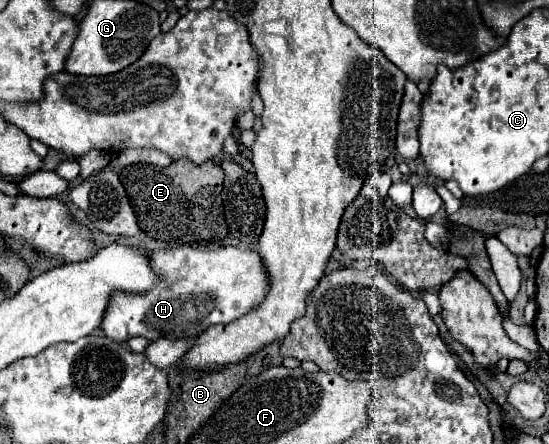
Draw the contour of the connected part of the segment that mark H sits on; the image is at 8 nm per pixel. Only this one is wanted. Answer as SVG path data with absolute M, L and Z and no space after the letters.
M187 246L175 248L175 250L153 250L151 264L157 272L161 272L165 276L163 282L157 284L145 296L117 292L111 298L111 304L105 312L103 326L101 326L101 330L107 334L107 338L113 338L115 342L125 342L131 336L143 336L147 340L193 338L193 336L199 336L203 330L207 330L213 324L227 324L227 322L237 320L239 316L247 314L263 300L263 294L269 288L265 268L255 250L239 250L235 246L221 246L217 250L195 250L195 248L187 248Z

